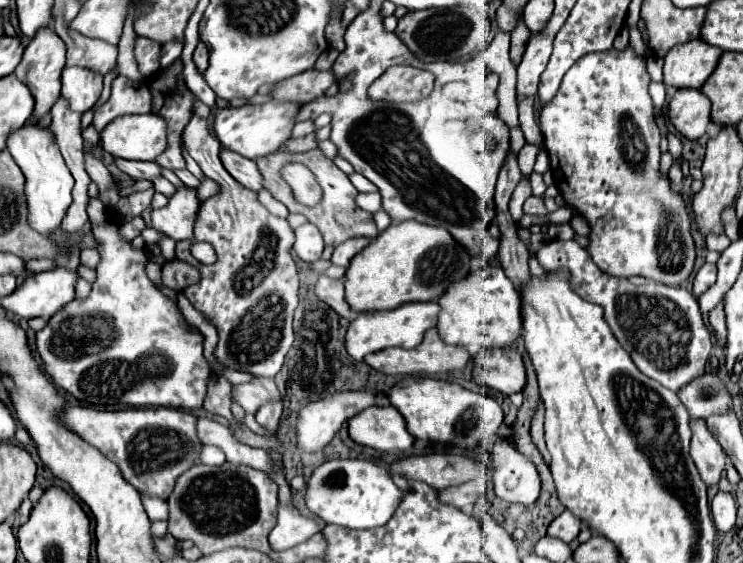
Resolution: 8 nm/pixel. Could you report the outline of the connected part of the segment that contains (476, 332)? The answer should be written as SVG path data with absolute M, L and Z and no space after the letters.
M486 265L480 271L470 273L466 281L450 287L450 293L438 301L442 313L438 315L440 339L448 345L480 345L484 349L508 349L516 343L522 331L520 295L502 267Z

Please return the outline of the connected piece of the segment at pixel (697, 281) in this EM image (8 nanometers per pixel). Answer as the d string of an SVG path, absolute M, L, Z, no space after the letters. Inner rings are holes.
M704 263L700 267L700 271L696 273L696 277L694 277L692 293L698 297L698 295L702 295L714 283L716 283L716 263Z

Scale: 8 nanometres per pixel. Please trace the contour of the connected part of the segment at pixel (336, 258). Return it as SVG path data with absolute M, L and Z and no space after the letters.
M354 237L354 239L350 239L350 241L342 243L342 245L338 245L338 247L334 249L334 253L332 253L332 259L330 259L332 265L348 267L350 261L352 261L352 257L354 257L356 253L360 253L368 243L370 243L370 241L364 239L364 237Z

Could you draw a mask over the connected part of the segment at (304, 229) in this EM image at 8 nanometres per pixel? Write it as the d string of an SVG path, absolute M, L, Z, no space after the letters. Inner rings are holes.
M304 223L294 231L294 235L296 235L296 241L294 241L296 255L306 263L318 261L324 251L324 241L318 227L312 223Z

